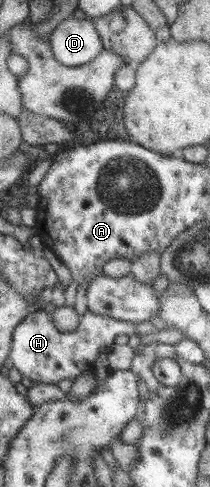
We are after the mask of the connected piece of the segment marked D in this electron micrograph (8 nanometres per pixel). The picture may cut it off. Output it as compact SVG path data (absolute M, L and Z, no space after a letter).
M91 18L63 20L53 30L49 43L54 58L69 67L78 67L92 62L103 49L103 42Z

